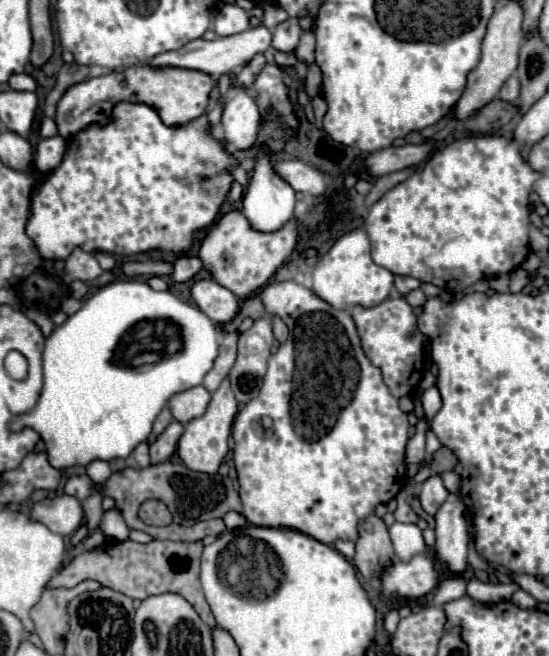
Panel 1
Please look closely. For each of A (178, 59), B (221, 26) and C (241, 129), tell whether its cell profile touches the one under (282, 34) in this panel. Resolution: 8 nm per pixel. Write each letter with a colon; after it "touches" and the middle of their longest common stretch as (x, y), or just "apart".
A: touches (271, 39)
B: apart
C: apart

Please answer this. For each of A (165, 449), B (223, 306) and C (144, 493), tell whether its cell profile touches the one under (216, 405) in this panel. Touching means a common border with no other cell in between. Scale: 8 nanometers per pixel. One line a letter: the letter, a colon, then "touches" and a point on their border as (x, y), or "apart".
A: touches (179, 438)
B: apart
C: touches (197, 470)

